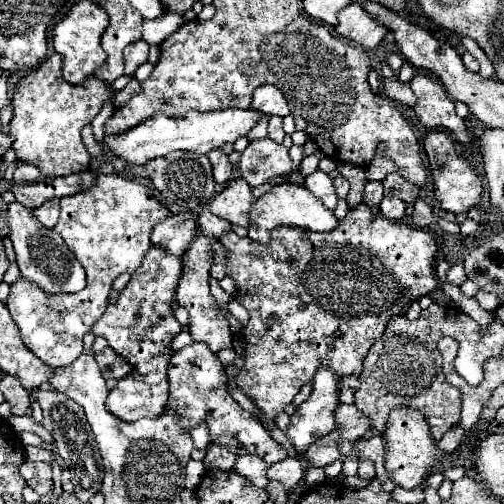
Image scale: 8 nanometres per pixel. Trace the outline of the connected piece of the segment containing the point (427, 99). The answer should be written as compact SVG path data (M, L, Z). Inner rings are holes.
M415 76L411 80L411 88L417 96L415 116L421 124L425 124L427 128L445 128L465 150L475 148L465 122L455 114L455 102L447 96L443 86L435 78Z

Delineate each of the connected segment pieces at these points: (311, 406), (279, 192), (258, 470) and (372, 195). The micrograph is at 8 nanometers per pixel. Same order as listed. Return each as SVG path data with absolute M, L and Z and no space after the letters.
M319 368L309 400L295 406L295 414L289 418L285 436L297 454L303 454L317 438L337 428L333 418L335 408L339 406L337 382L337 376L329 368Z
M277 184L271 192L263 194L253 202L253 210L249 212L249 238L257 242L269 242L271 230L277 226L299 226L313 232L327 232L337 228L339 220L333 212L329 212L309 190L295 184Z
M243 456L243 458L237 458L237 462L235 462L235 472L249 478L259 488L265 488L269 482L265 478L267 468L269 468L269 464L265 464L259 456Z
M367 182L365 192L363 192L363 202L377 214L379 212L379 202L383 198L383 184L381 182Z

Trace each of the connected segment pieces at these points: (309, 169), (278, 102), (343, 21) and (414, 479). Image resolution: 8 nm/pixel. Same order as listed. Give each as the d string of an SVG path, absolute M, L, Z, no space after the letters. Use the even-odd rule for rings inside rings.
M315 152L315 154L311 154L311 156L305 156L303 158L303 162L301 162L301 166L299 166L299 172L303 174L303 176L309 176L309 174L313 174L315 170L317 170L317 164L319 164L319 160L323 158L323 154L321 152Z
M263 84L261 88L253 90L251 108L257 112L263 112L265 116L281 116L283 118L289 114L285 96L279 92L279 88L275 88L271 84Z
M351 2L347 8L339 10L337 20L339 24L335 26L335 32L363 48L375 48L389 32L385 26L377 24L357 2Z
M407 406L393 408L389 412L389 426L385 428L385 434L381 436L385 438L385 446L387 446L385 450L387 474L401 488L411 490L419 486L429 474L429 470L443 458L443 452L437 452L437 442L429 434L427 420L419 410L411 410Z

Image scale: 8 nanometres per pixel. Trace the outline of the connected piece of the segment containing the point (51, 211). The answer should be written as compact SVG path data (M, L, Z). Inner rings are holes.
M59 198L47 200L43 206L35 208L35 218L45 226L45 228L53 228L59 220Z

